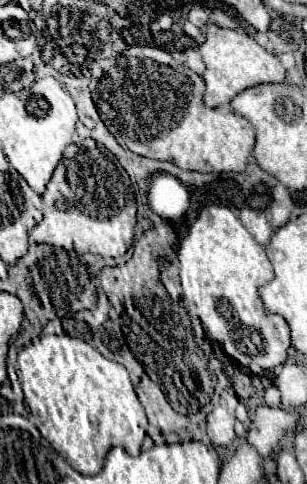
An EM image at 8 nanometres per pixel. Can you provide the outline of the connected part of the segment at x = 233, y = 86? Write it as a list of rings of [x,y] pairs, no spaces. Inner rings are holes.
[[[215,24],[207,26],[207,40],[199,48],[203,62],[205,62],[205,94],[203,104],[207,108],[219,108],[227,106],[239,92],[257,86],[257,84],[273,84],[285,80],[285,68],[281,66],[279,58],[269,54],[265,48],[261,48],[253,37],[245,31],[219,28]]]

